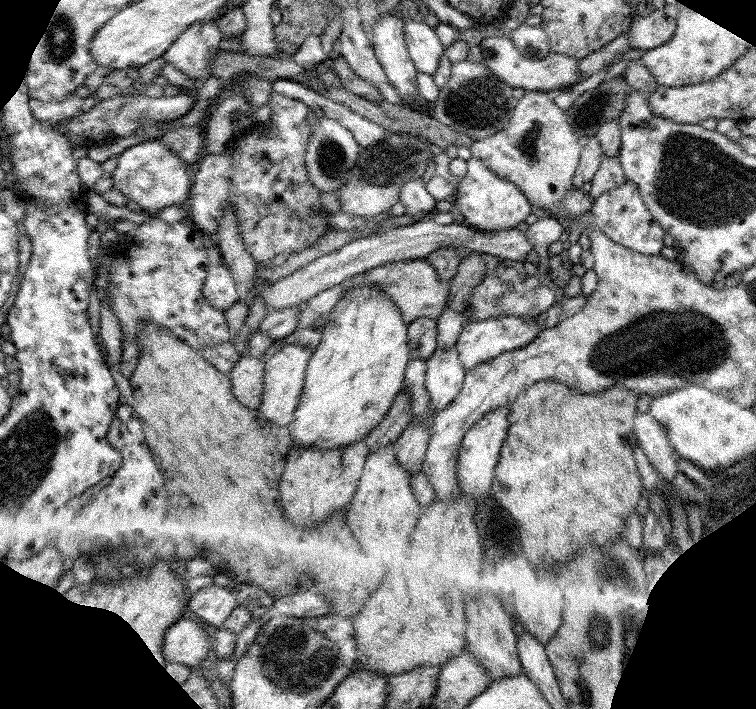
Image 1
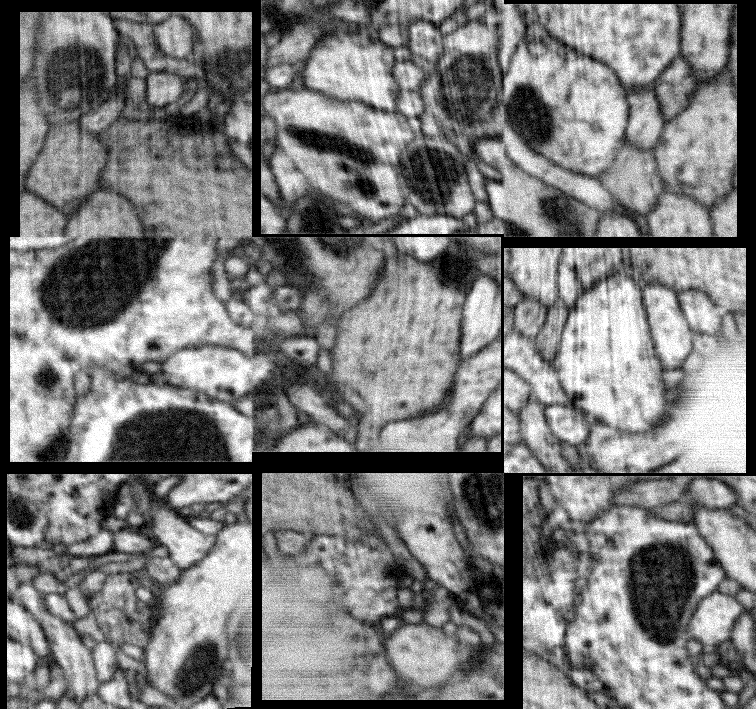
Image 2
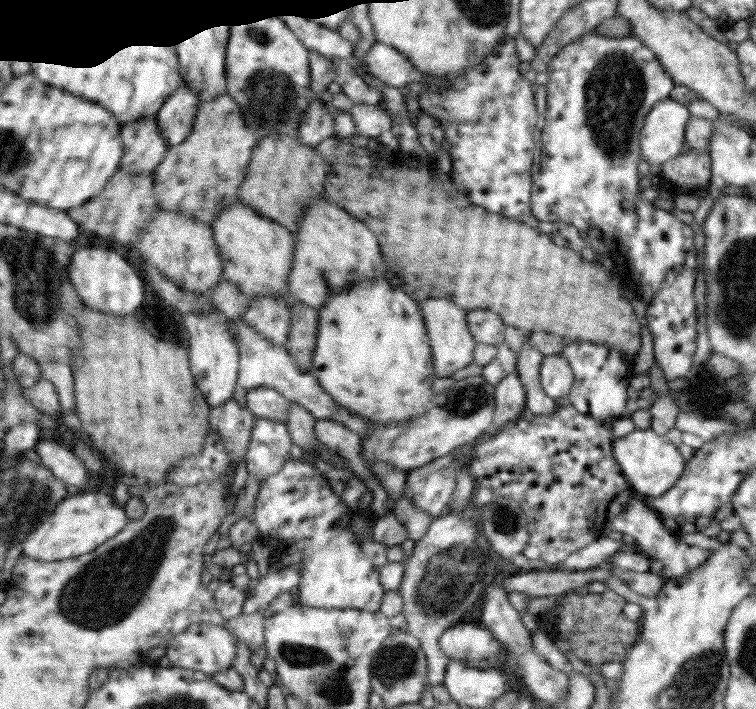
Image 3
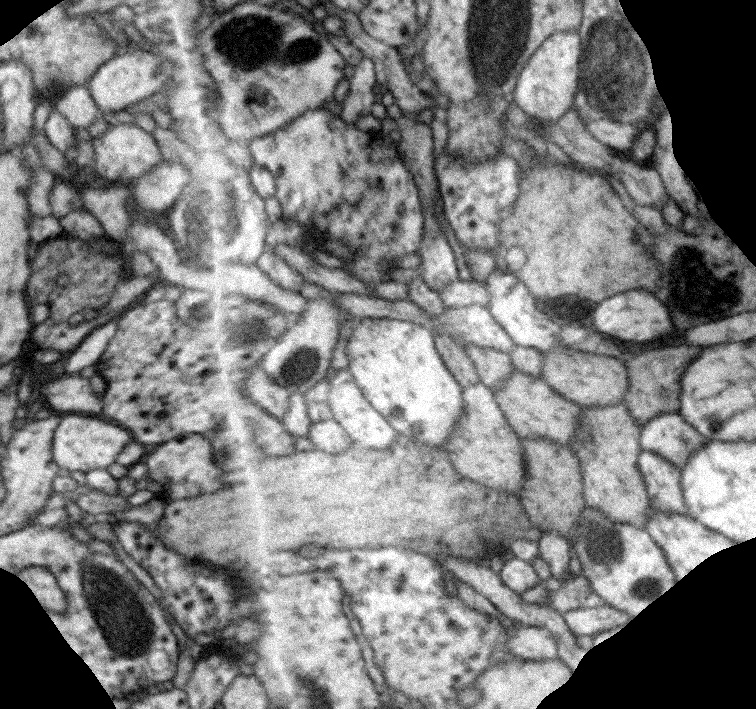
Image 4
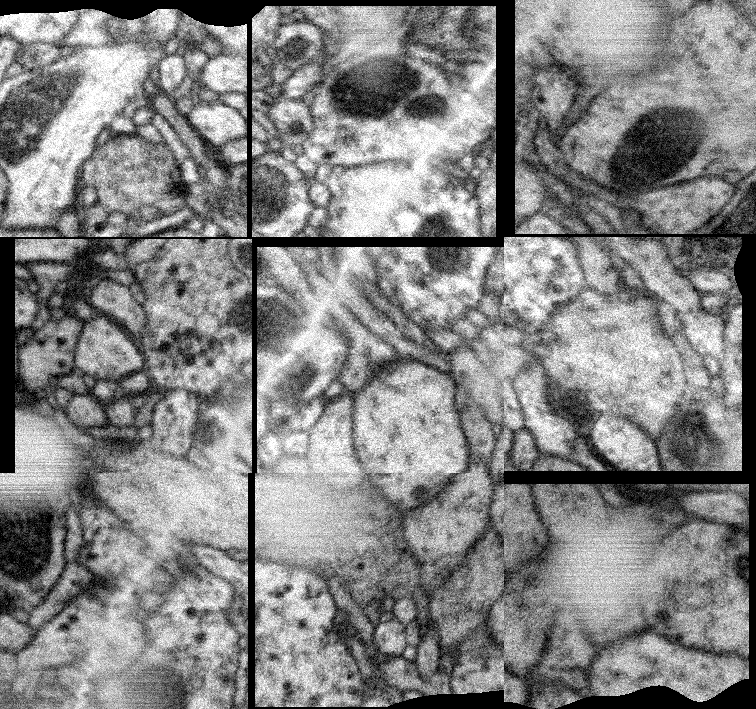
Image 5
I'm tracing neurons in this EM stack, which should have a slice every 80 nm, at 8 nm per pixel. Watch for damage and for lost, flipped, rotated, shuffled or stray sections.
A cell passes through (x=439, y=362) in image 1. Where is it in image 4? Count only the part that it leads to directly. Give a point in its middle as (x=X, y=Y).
(x=458, y=294)

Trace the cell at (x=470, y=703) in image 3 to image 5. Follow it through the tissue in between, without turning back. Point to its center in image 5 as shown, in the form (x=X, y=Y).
(x=217, y=121)

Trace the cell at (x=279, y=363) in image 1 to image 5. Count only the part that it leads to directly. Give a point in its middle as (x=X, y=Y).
(x=328, y=454)

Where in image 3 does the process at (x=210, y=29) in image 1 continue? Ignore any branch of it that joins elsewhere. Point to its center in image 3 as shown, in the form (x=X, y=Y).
(x=651, y=536)

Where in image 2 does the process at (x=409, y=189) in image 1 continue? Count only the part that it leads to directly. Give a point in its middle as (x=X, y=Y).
(x=425, y=39)

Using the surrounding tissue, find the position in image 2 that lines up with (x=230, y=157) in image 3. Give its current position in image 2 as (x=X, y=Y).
(x=27, y=131)

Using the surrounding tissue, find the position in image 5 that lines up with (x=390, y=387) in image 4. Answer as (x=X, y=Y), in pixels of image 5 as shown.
(x=385, y=433)

